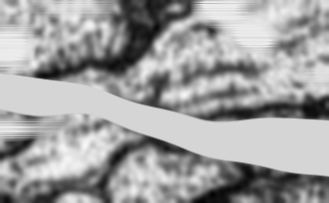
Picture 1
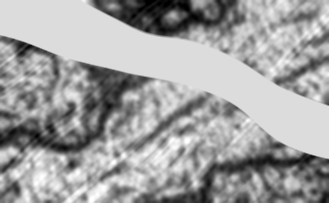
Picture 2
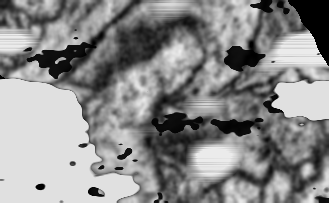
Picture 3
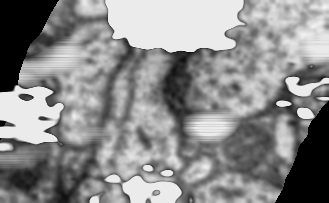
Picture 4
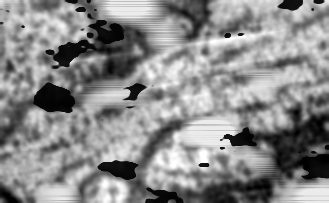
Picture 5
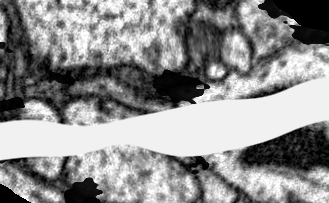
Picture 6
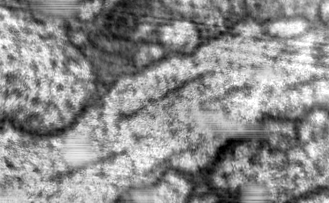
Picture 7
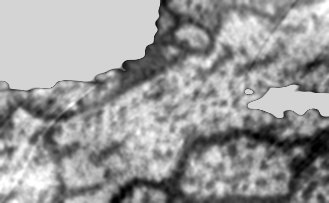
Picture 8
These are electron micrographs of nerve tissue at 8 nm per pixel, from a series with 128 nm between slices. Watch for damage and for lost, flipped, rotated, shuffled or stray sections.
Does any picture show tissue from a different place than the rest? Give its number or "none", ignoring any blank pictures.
3

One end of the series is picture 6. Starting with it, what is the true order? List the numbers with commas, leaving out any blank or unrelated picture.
6, 4, 1, 5, 8, 2, 7

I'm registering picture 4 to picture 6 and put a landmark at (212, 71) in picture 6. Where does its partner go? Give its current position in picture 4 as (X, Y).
(181, 150)

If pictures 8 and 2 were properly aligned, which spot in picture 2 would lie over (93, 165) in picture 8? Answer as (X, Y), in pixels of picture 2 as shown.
(97, 194)

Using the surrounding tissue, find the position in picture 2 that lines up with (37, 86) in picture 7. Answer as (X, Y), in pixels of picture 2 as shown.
(37, 107)

